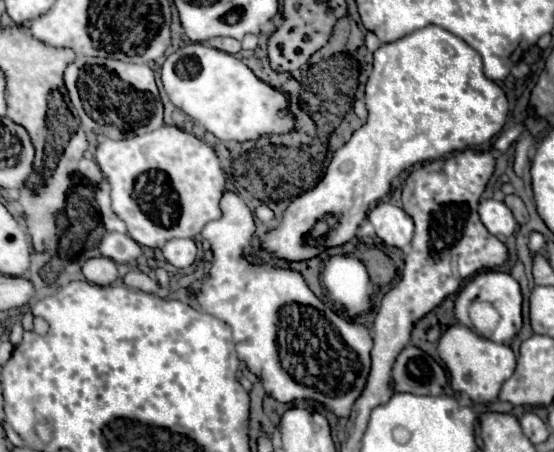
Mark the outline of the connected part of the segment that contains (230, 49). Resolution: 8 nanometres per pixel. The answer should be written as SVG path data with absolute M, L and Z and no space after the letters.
M220 36L220 38L212 38L208 44L210 44L212 48L222 50L222 52L228 52L228 54L236 54L236 52L242 50L242 46L240 46L238 40L234 40L234 38L224 38L224 36Z

